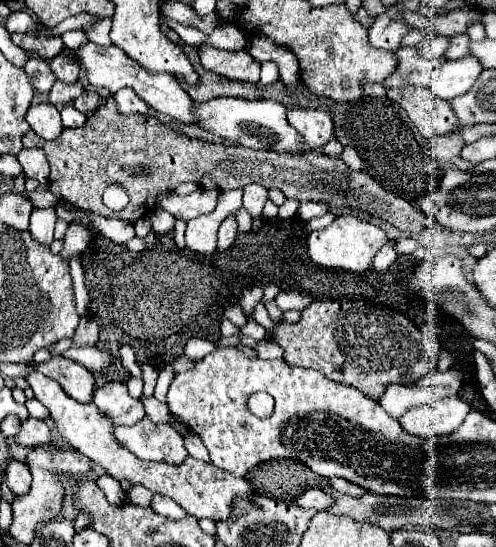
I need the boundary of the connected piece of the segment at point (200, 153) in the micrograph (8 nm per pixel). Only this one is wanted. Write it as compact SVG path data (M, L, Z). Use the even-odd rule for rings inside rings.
M113 96L107 98L107 102L101 108L91 112L83 126L63 128L61 136L55 140L43 140L33 130L29 130L23 136L23 146L25 148L41 148L45 152L45 156L51 164L49 190L55 194L57 200L65 200L65 202L73 204L75 208L83 208L83 210L89 210L89 212L95 212L101 216L119 218L119 220L125 220L129 224L135 224L135 220L141 216L149 216L155 210L157 198L173 192L175 186L179 186L181 182L195 182L201 188L215 188L215 190L245 188L247 184L257 182L257 184L265 186L267 190L277 188L287 198L295 198L299 202L315 200L315 202L325 202L329 206L349 206L349 208L365 210L365 212L393 224L395 228L411 232L411 234L417 234L427 226L427 222L423 222L423 214L417 212L407 200L403 200L401 196L395 196L393 192L387 192L373 176L369 176L365 172L351 172L351 168L341 158L333 158L333 156L327 156L327 154L315 152L315 150L275 152L275 150L251 150L251 148L243 148L243 146L223 146L223 144L193 140L193 138L187 138L179 132L173 132L169 126L161 124L153 116L147 116L147 118L123 116L117 110ZM115 180L121 180L129 192L129 204L121 212L109 210L101 200L105 186L109 182L115 182Z

